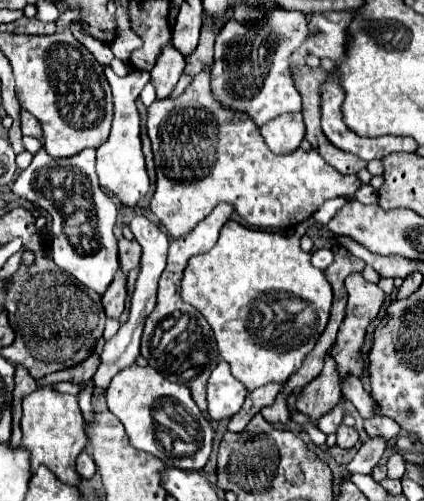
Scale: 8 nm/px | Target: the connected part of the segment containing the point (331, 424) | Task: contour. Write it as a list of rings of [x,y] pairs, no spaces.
[[[337,403],[335,409],[331,409],[327,415],[323,415],[323,417],[319,419],[317,429],[321,429],[323,433],[333,433],[333,431],[341,425],[343,417],[345,417],[345,405],[343,405],[343,403]]]

